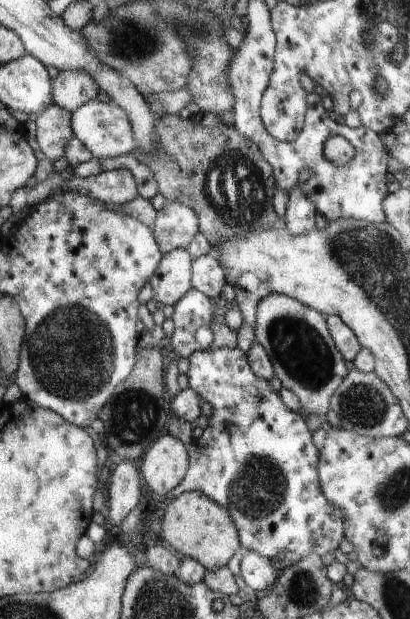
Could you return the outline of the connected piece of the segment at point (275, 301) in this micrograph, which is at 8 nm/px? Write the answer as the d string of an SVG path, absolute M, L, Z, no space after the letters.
M274 293L257 307L256 336L270 355L280 383L298 397L301 409L325 420L333 395L348 377L343 355L334 347L327 317L292 296Z

